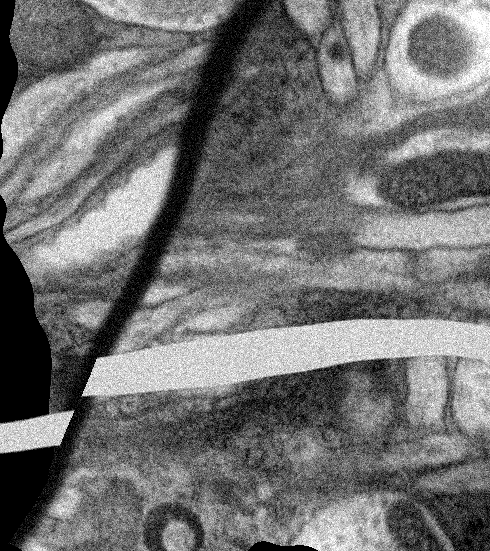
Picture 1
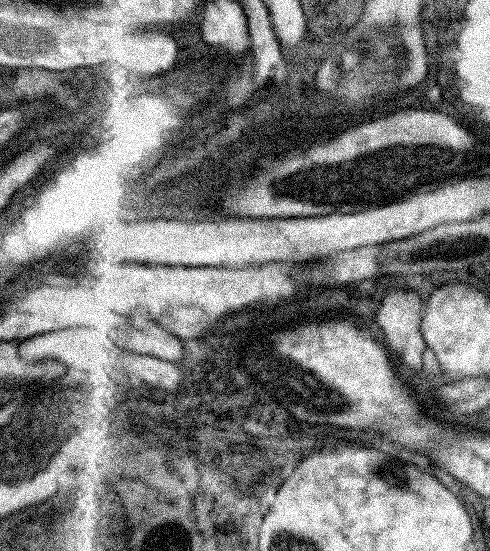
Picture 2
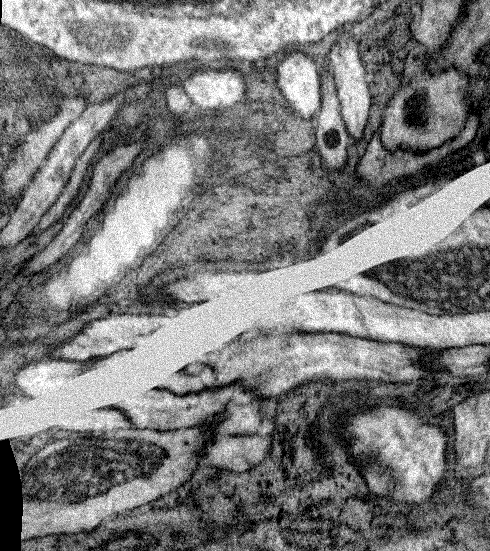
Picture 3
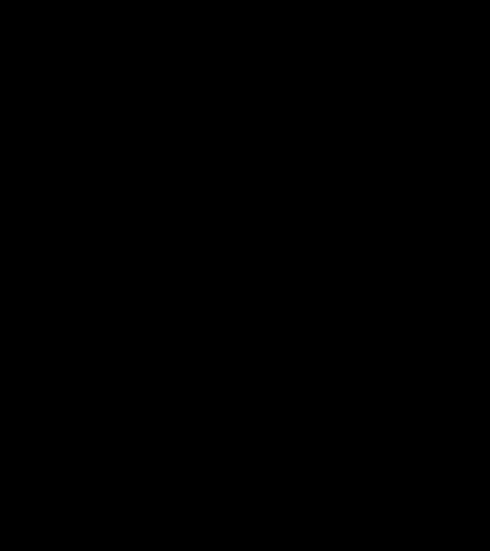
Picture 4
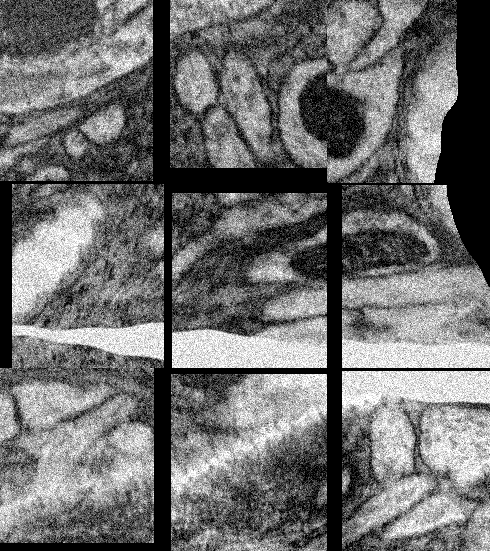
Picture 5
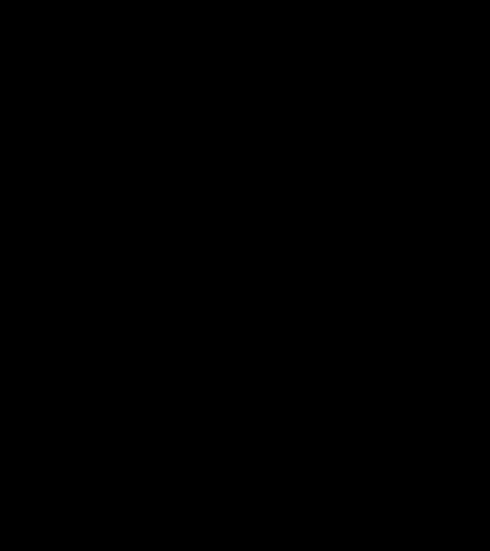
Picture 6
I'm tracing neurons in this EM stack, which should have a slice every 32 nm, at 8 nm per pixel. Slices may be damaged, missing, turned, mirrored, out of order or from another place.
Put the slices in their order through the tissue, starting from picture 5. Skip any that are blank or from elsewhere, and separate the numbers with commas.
5, 1, 3, 2

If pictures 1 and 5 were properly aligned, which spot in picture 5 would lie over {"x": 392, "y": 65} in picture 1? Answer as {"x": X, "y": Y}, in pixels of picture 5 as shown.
{"x": 290, "y": 134}

